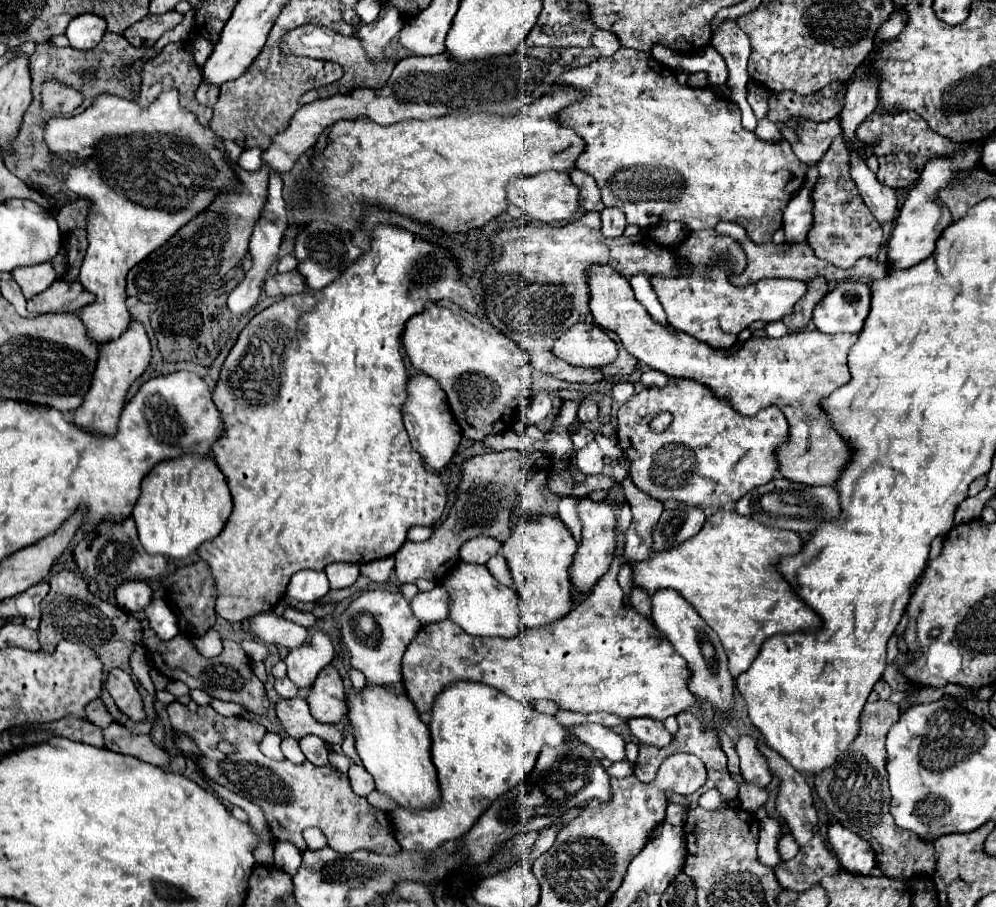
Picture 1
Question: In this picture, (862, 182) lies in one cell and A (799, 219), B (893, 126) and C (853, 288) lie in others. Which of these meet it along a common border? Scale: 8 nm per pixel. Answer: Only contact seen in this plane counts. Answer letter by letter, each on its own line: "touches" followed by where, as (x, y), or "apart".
A: apart
B: touches (884, 183)
C: apart

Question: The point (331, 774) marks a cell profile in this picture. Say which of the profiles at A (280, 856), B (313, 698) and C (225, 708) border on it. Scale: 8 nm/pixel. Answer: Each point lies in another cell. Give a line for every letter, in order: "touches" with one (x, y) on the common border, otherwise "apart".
A: touches (290, 841)
B: apart
C: touches (221, 714)

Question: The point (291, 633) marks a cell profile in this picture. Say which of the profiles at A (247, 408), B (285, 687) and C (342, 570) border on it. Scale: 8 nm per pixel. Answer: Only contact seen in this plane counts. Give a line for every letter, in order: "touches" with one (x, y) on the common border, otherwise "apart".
A: touches (259, 612)
B: apart
C: apart

